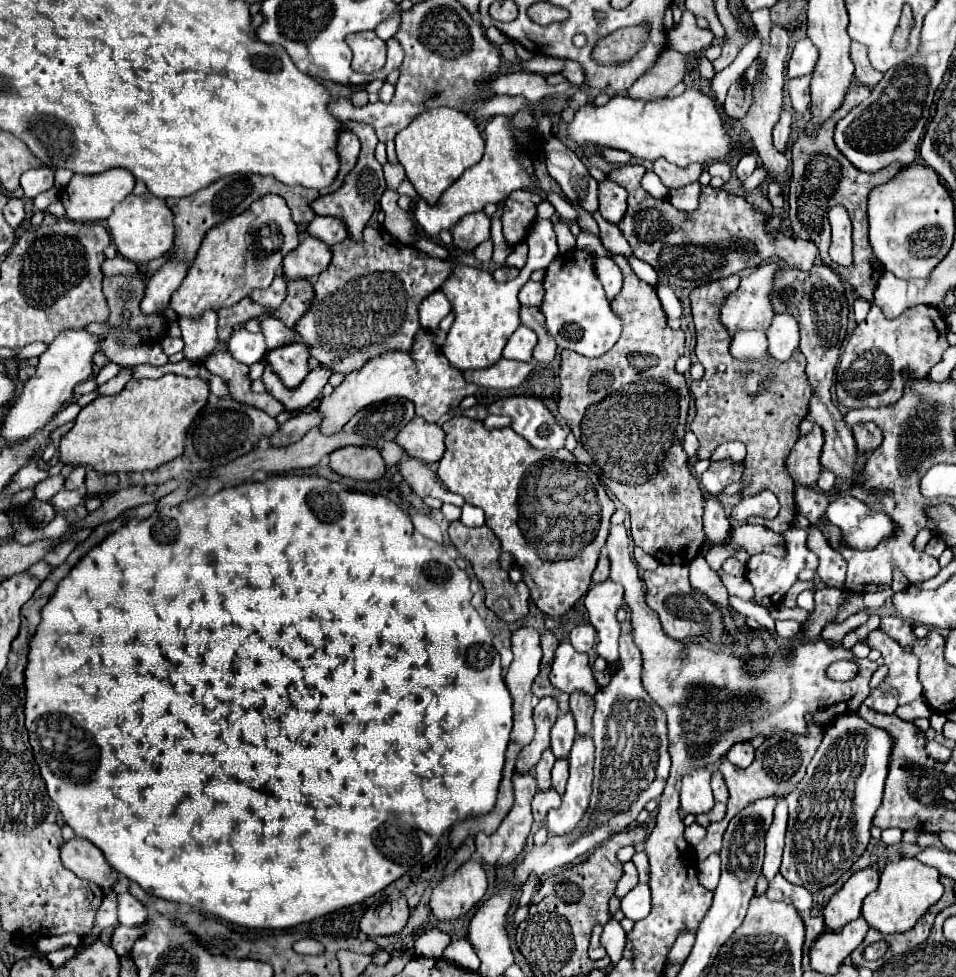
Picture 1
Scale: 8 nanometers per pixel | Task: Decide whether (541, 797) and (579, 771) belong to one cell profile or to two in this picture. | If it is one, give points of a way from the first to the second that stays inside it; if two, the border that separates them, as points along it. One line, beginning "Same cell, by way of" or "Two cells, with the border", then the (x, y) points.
Two cells, with the border (545, 824), (546, 817), (547, 814), (550, 812), (550, 809), (555, 809), (557, 808), (557, 806), (559, 806), (559, 804), (561, 804), (561, 796)

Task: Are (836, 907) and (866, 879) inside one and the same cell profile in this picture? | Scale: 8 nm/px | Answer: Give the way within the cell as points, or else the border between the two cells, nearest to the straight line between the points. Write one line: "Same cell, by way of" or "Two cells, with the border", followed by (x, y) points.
Same cell, by way of (840, 901)

